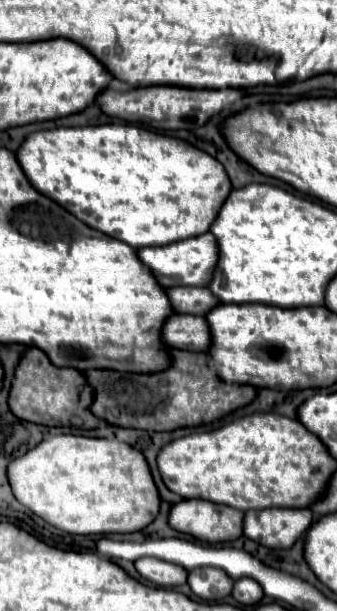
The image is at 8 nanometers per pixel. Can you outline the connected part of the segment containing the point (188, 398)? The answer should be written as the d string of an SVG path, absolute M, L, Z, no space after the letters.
M166 351L170 365L164 371L156 373L128 373L128 371L114 371L114 369L90 369L86 371L88 383L94 387L94 405L92 413L110 425L118 427L130 427L130 429L144 429L144 431L172 431L176 427L192 427L210 423L242 405L248 405L256 397L256 389L252 385L234 385L224 383L210 367L208 367L208 355L206 353L190 353L190 351Z

